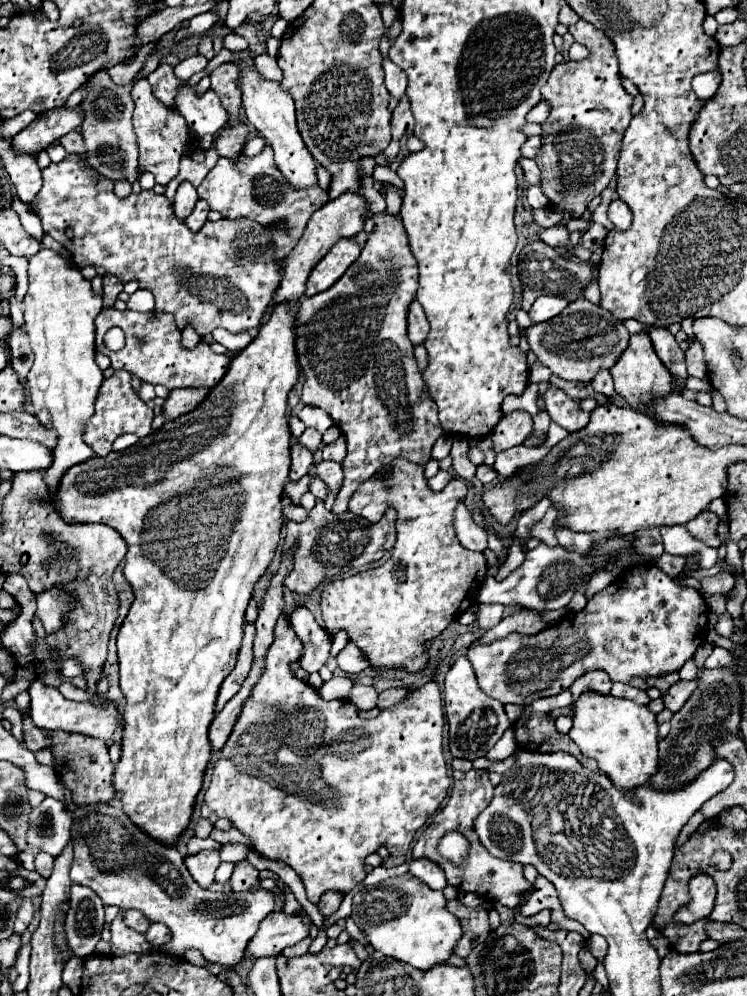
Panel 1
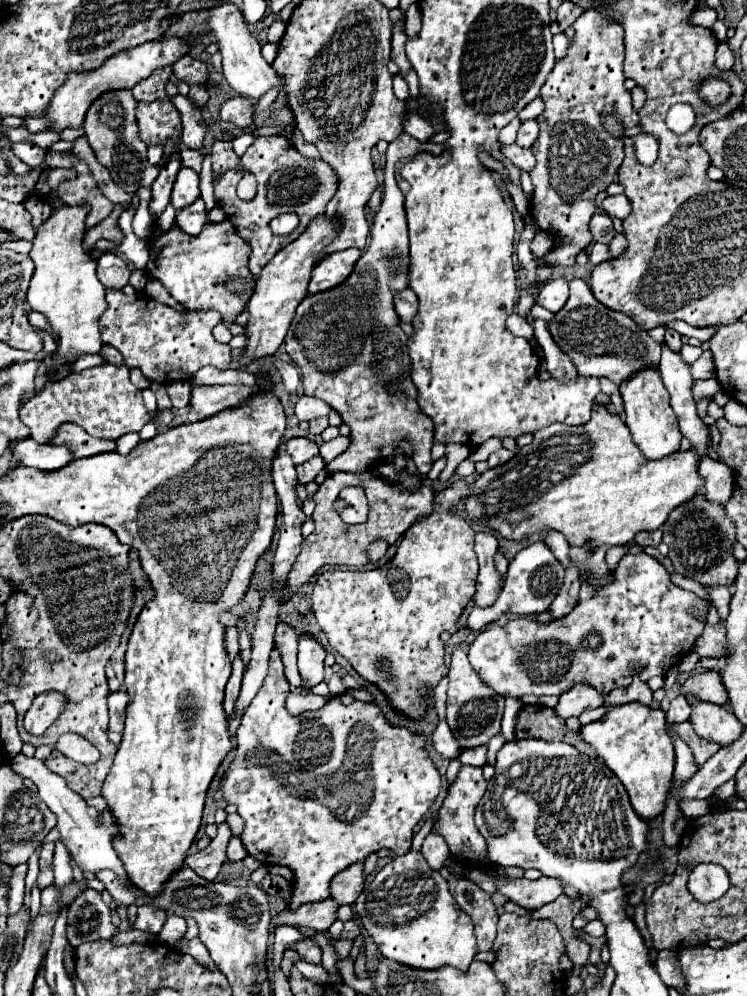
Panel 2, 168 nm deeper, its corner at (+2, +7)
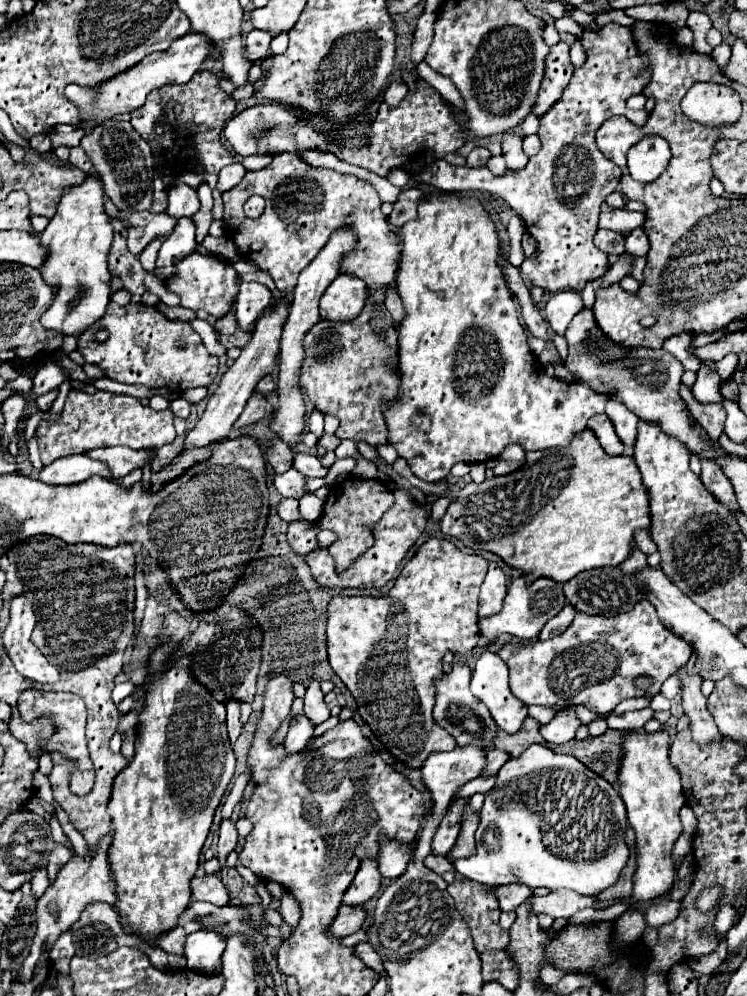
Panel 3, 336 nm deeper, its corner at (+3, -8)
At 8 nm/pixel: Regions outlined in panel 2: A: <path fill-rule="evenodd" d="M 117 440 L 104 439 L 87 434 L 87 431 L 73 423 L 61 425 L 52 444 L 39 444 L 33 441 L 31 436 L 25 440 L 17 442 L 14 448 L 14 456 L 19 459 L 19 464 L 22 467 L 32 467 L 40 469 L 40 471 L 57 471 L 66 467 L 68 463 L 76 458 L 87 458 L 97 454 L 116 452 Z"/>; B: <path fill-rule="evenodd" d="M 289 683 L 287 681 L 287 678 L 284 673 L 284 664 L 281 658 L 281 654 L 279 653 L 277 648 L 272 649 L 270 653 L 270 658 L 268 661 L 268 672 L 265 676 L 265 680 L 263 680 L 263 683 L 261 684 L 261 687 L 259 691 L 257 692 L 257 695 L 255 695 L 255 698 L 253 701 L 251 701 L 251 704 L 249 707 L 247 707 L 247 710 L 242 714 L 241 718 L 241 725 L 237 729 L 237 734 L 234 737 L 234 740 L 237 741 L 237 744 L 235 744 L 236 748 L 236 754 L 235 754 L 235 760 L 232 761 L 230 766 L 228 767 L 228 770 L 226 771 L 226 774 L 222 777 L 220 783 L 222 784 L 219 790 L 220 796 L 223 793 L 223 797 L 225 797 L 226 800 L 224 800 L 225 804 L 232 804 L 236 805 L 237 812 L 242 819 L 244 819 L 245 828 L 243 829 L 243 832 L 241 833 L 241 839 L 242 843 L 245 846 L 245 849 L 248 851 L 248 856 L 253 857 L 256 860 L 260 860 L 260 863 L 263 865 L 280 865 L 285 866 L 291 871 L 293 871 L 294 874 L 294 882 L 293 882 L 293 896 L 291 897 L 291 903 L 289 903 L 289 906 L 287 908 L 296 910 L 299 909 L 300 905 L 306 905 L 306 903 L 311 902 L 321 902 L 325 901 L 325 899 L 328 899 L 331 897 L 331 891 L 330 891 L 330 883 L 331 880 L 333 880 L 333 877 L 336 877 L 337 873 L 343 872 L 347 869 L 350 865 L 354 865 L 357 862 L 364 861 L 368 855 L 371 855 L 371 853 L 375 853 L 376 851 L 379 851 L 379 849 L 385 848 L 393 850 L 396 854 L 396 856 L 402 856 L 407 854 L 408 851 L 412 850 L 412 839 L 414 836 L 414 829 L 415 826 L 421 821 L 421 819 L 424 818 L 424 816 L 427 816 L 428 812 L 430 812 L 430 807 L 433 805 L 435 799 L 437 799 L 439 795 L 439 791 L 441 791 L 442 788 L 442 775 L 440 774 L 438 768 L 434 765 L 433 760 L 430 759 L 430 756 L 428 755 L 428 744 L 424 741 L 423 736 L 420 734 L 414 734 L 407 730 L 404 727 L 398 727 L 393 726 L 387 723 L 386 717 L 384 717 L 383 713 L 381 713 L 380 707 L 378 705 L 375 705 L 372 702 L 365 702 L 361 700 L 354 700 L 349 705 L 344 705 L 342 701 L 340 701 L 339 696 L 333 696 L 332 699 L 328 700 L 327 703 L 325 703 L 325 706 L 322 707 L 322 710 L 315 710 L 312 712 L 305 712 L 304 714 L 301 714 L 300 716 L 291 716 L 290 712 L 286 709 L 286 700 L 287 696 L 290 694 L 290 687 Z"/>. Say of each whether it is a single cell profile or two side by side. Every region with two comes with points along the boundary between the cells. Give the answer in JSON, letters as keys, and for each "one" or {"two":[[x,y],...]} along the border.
{"A":{"two":[[52,444],[66,445],[75,458]]},"B":"one"}

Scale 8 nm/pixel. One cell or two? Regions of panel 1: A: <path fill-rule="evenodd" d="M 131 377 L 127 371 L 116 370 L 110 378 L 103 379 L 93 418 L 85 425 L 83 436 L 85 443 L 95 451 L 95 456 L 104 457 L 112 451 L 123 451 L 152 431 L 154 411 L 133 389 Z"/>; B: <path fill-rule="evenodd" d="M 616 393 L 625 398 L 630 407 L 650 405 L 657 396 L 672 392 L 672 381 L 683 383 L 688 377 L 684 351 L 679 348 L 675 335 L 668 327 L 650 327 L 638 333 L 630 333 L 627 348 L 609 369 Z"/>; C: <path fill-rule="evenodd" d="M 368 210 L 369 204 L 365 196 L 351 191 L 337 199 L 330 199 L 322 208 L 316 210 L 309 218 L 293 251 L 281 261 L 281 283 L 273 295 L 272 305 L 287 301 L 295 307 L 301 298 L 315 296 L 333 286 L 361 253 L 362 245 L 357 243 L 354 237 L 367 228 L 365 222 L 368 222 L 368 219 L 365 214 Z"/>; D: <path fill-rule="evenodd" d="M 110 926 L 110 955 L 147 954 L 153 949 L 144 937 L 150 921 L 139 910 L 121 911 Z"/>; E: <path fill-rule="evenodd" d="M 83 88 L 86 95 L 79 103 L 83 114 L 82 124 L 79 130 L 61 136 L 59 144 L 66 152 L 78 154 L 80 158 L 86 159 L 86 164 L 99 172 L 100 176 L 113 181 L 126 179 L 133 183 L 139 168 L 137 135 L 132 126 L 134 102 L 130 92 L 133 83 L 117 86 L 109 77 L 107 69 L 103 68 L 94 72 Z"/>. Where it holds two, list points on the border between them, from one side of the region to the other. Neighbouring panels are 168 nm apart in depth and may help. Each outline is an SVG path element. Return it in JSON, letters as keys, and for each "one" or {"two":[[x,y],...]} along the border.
{"A":{"two":[[140,437],[130,432],[119,435],[112,442],[112,450]]},"B":{"two":[[647,330],[654,352],[675,378]]},"C":{"two":[[353,238],[340,238],[314,264],[305,280],[304,296]]},"D":{"two":[[123,911],[122,921],[134,930],[143,933]]},"E":{"two":[[79,130],[83,144],[86,158]]}}

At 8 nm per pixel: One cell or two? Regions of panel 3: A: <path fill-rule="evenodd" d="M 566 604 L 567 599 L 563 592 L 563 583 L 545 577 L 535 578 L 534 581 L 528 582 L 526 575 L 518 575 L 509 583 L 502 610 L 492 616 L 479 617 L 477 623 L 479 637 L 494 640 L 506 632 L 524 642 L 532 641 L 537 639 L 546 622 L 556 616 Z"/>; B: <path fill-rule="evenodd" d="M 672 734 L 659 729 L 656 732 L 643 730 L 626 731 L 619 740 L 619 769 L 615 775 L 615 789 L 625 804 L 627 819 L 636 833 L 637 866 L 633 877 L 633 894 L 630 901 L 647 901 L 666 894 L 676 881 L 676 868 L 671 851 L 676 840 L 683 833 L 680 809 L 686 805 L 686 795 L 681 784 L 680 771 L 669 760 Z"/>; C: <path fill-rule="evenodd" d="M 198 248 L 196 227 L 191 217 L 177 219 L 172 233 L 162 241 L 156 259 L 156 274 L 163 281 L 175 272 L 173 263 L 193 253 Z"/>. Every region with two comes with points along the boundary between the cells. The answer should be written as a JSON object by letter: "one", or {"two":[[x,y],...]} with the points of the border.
{"A":"one","B":"one","C":"one"}

